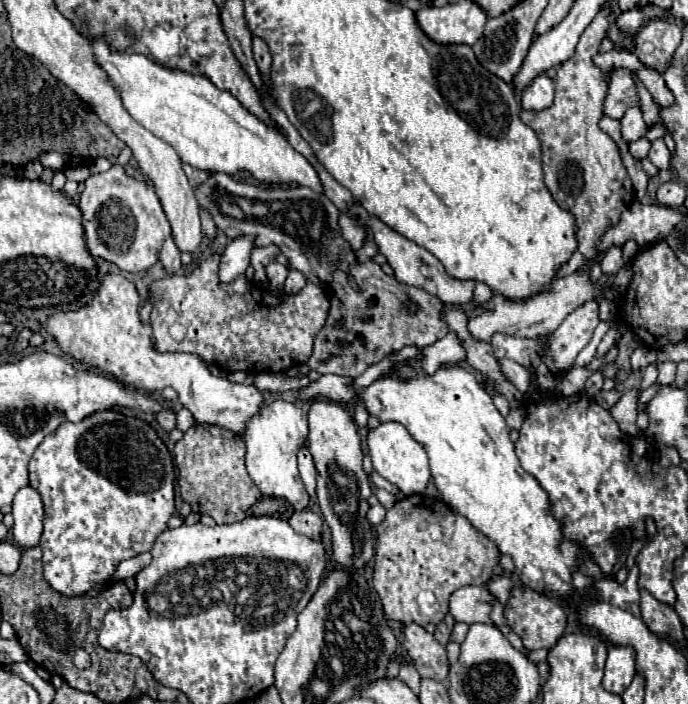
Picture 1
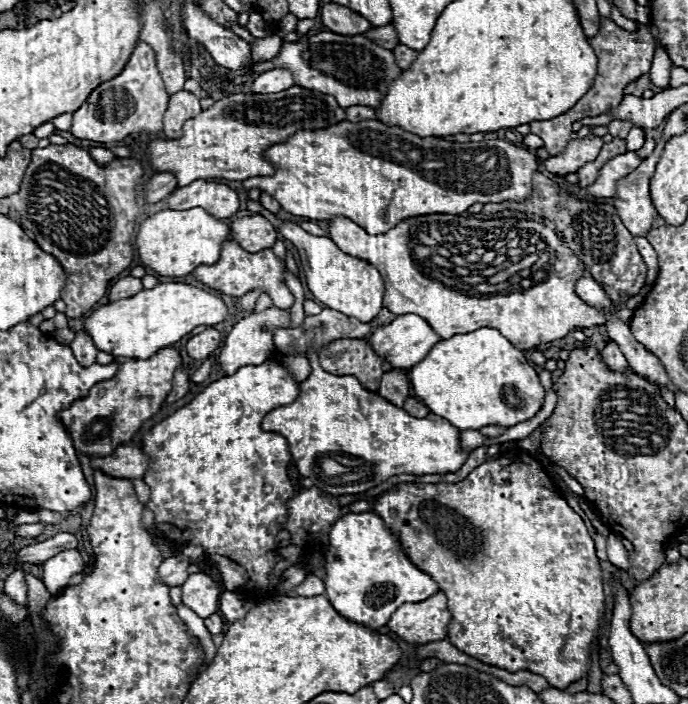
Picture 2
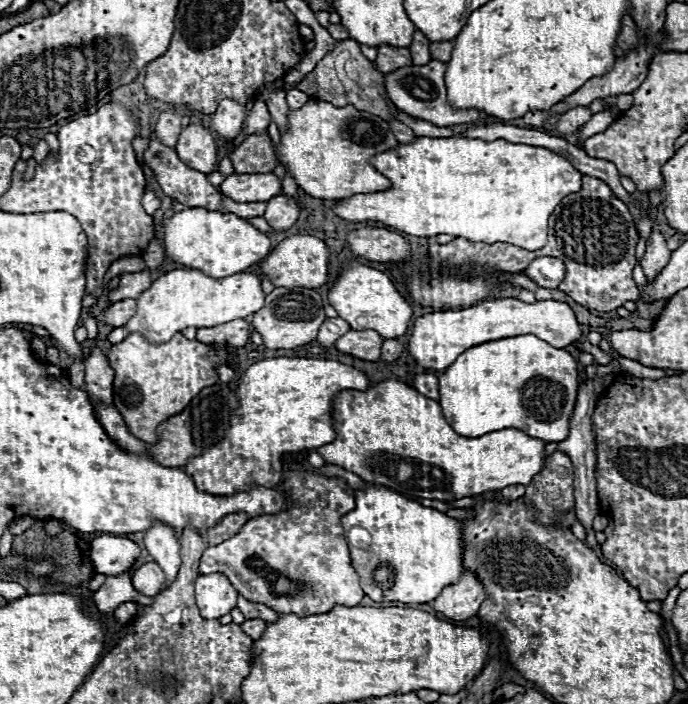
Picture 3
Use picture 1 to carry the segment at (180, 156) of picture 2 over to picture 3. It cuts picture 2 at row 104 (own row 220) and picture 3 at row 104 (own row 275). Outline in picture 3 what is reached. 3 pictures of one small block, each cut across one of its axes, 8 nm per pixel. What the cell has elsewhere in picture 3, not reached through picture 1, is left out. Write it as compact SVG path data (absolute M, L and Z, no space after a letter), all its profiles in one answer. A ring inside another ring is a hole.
M312 98L302 108L288 112L288 124L280 132L280 142L274 144L274 154L304 192L322 200L338 200L386 190L390 180L376 172L368 160L394 146L398 146L398 140L382 118L356 110L350 104L338 108Z

